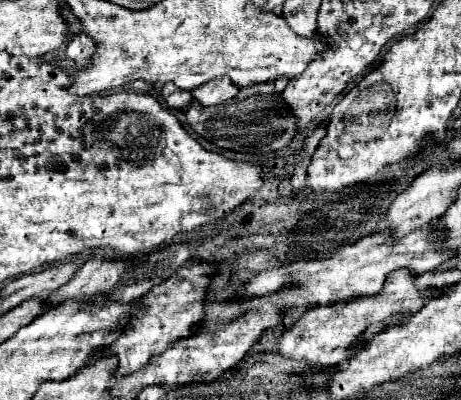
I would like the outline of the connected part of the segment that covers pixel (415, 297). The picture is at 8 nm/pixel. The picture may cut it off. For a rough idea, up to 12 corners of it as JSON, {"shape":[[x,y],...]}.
{"shape":[[407,269],[377,295],[307,311],[279,339],[281,355],[337,365],[365,331],[418,312],[443,292]]}

